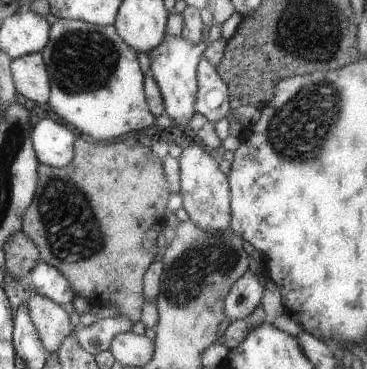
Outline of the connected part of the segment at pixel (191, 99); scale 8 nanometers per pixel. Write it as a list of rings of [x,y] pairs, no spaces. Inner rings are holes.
[[[165,34],[159,44],[147,53],[150,58],[149,74],[155,79],[163,99],[163,114],[167,114],[175,126],[186,126],[191,116],[196,113],[194,109],[197,90],[196,66],[203,50],[203,45],[189,43],[181,36],[172,37]]]

